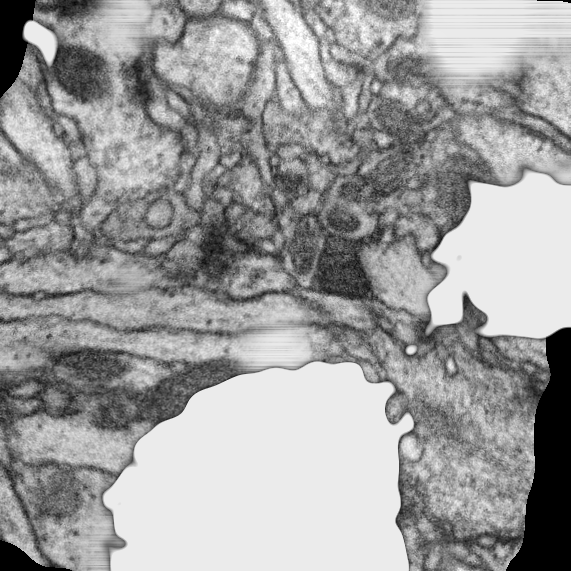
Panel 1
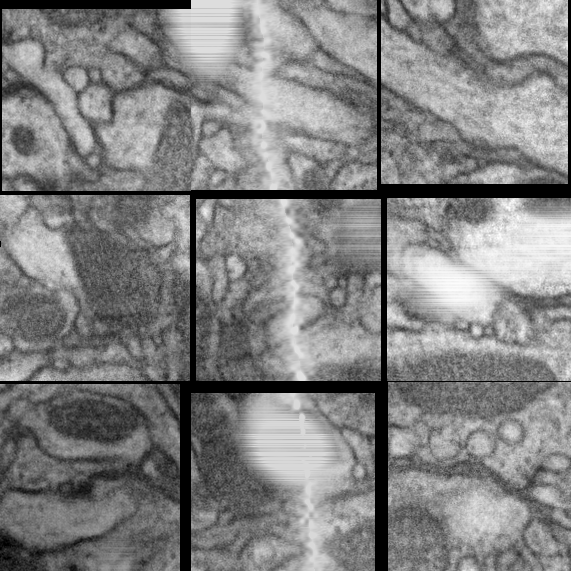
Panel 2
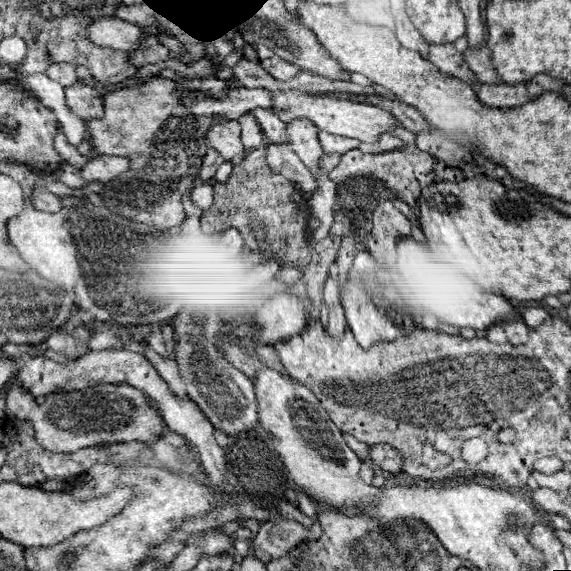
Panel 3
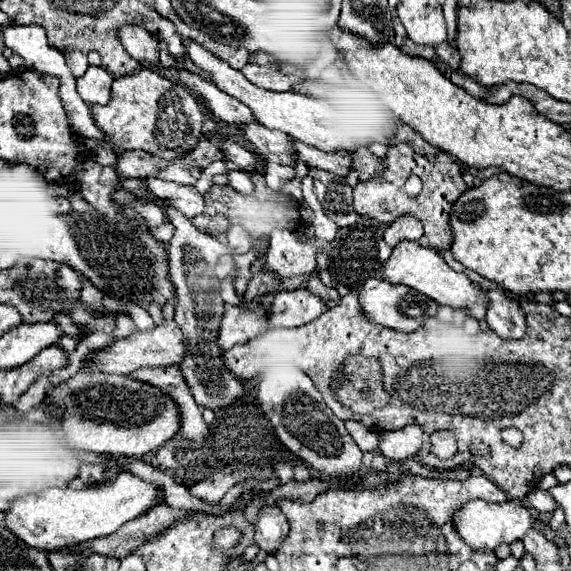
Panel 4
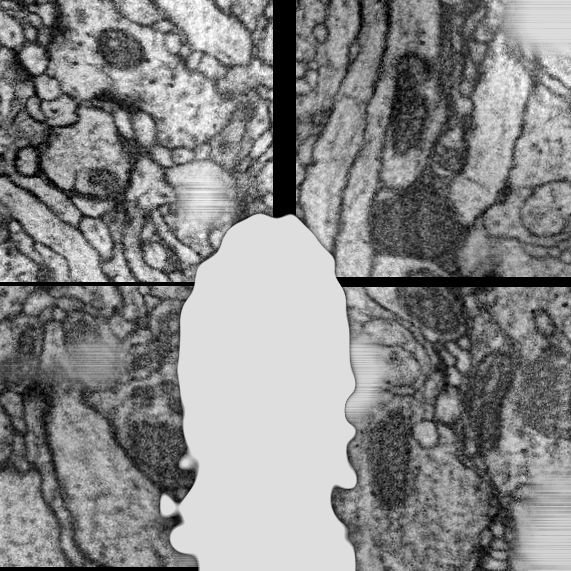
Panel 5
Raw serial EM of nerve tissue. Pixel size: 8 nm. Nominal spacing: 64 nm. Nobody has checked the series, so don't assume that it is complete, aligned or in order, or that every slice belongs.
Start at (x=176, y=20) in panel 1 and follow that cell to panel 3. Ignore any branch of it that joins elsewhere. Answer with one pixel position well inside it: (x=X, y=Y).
(x=84, y=101)

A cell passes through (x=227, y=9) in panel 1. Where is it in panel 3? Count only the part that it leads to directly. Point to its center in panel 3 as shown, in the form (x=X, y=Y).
(x=108, y=33)

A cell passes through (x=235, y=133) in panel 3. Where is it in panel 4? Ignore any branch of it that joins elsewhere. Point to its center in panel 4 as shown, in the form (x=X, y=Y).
(x=244, y=159)

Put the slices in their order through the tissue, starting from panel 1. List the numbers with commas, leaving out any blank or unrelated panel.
1, 5, 4, 2, 3

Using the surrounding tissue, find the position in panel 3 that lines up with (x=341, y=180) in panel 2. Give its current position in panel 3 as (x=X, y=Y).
(x=344, y=165)

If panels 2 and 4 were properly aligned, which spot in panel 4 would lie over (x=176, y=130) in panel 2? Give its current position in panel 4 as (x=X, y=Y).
(x=170, y=116)

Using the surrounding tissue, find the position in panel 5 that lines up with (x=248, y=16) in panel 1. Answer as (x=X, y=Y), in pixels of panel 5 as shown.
(x=31, y=173)

